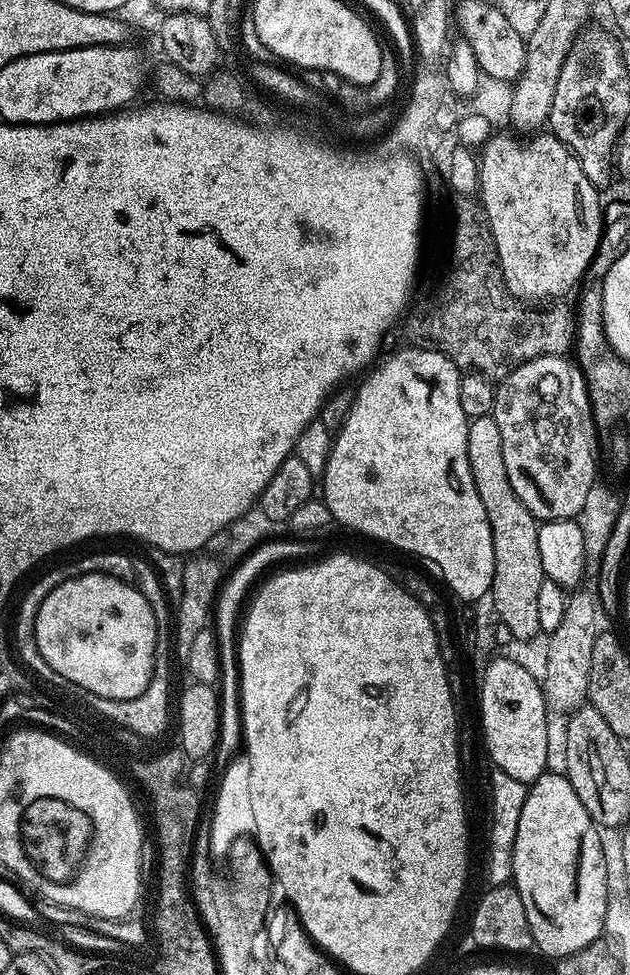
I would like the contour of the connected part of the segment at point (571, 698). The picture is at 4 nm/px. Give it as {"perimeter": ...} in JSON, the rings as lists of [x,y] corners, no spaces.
{"perimeter":[[[580,586],[569,595],[566,602],[566,614],[562,614],[562,622],[558,630],[547,637],[548,657],[544,660],[544,676],[542,687],[545,697],[553,709],[575,710],[588,699],[588,683],[590,682],[590,650],[594,646],[594,638],[598,634],[596,615],[602,609],[596,595],[595,587]]]}

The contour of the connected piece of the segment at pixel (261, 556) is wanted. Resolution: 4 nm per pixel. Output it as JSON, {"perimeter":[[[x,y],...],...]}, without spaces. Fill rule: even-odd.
{"perimeter":[[[269,538],[265,540],[263,544],[257,545],[255,549],[248,553],[243,560],[236,564],[235,567],[227,573],[226,579],[223,583],[221,583],[219,593],[215,598],[214,631],[216,634],[216,641],[220,647],[220,679],[218,681],[218,699],[220,702],[220,739],[218,741],[218,748],[221,753],[223,751],[230,752],[229,754],[235,753],[242,744],[242,721],[240,719],[240,662],[238,659],[238,621],[241,619],[242,609],[246,604],[246,597],[253,591],[254,585],[257,581],[259,581],[261,577],[269,571],[267,568],[270,567],[271,564],[276,564],[279,560],[292,560],[288,562],[300,562],[305,558],[308,558],[303,558],[303,556],[308,556],[312,552],[312,548],[308,544],[299,544],[296,540],[280,539],[282,538]]]}

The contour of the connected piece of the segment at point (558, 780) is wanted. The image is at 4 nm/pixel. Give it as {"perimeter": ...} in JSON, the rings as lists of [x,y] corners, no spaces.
{"perimeter":[[[545,770],[528,785],[526,802],[522,802],[522,814],[518,817],[518,834],[512,851],[511,883],[526,906],[526,922],[530,922],[533,945],[552,958],[573,956],[604,936],[607,906],[607,872],[603,860],[605,845],[600,844],[601,829],[582,806],[574,786],[570,786],[563,771]]]}

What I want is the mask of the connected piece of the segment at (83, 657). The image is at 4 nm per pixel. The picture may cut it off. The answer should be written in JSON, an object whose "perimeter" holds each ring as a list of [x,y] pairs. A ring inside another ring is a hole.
{"perimeter":[[[87,572],[63,580],[54,586],[54,590],[50,590],[38,610],[37,618],[40,622],[61,620],[64,623],[64,640],[60,636],[52,640],[50,633],[41,631],[38,636],[41,654],[48,658],[52,656],[51,652],[65,652],[78,663],[88,664],[88,676],[73,675],[71,680],[93,694],[106,699],[138,698],[138,694],[142,694],[142,690],[146,690],[152,681],[156,661],[156,615],[157,609],[152,608],[135,583],[120,581],[104,572]]]}

